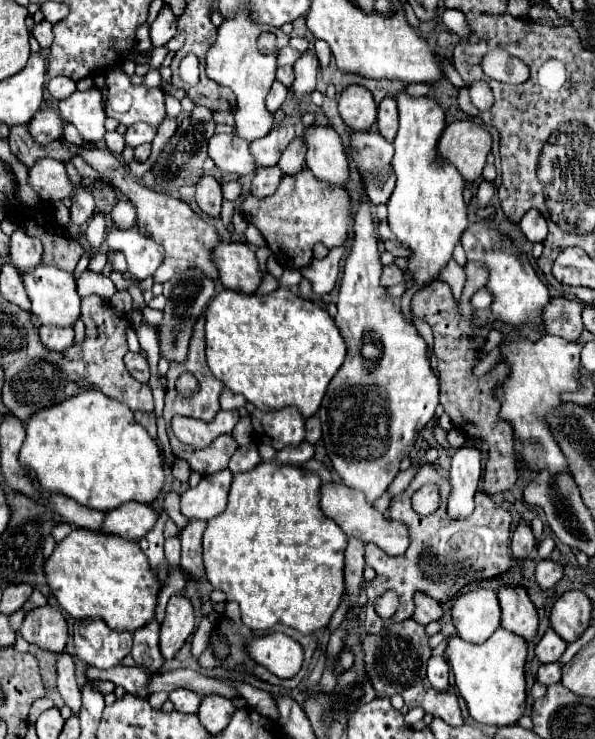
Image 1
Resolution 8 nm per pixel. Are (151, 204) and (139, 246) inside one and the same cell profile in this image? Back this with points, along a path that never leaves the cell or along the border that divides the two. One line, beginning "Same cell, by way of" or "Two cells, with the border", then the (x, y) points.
Two cells, with the border (135, 225), (147, 239), (160, 245), (164, 251), (163, 262), (159, 265), (153, 276)

